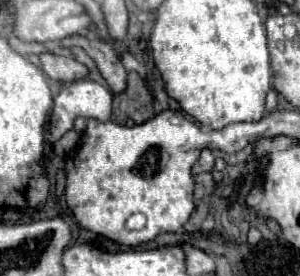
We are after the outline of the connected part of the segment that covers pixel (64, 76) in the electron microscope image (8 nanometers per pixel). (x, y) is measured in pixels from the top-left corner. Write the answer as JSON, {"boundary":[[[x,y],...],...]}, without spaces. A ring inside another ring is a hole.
{"boundary":[[[51,52],[39,54],[39,60],[41,60],[43,72],[49,78],[59,80],[59,82],[71,82],[71,80],[87,76],[87,72],[89,72],[89,68],[79,64],[77,60],[65,58],[65,56],[57,56],[57,54],[51,54]]]}

